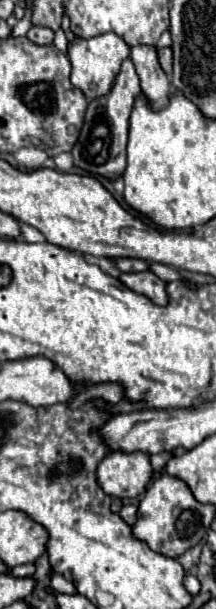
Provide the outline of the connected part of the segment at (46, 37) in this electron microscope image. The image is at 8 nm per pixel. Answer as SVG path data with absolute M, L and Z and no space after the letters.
M32 26L26 36L34 44L52 44L52 40L54 40L54 32L50 28L44 28L44 26Z

